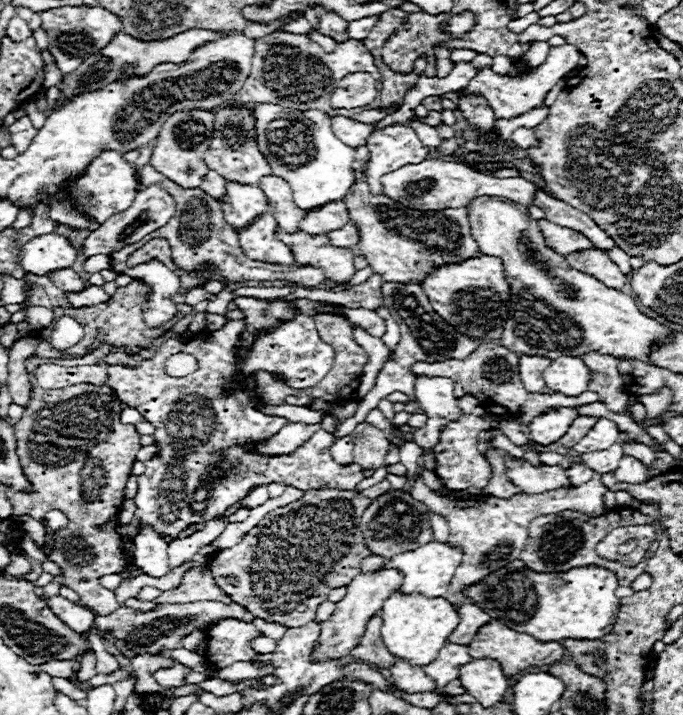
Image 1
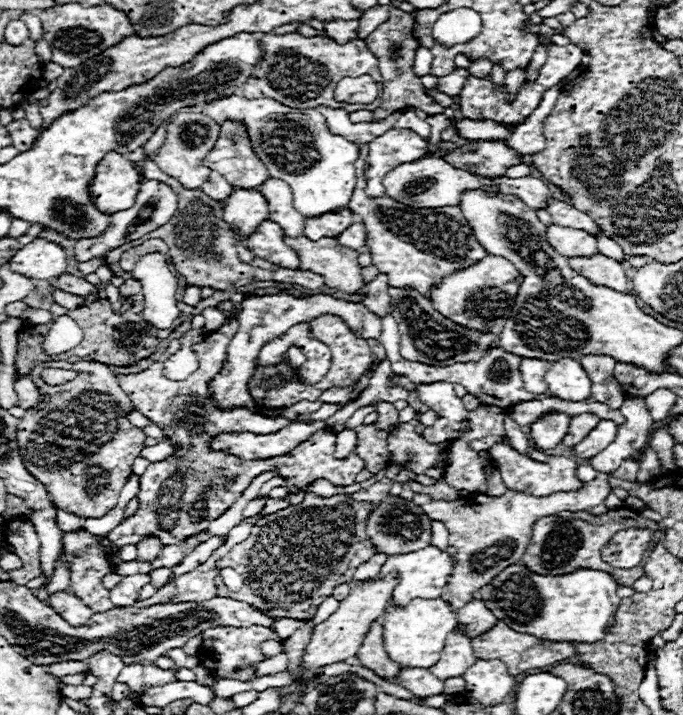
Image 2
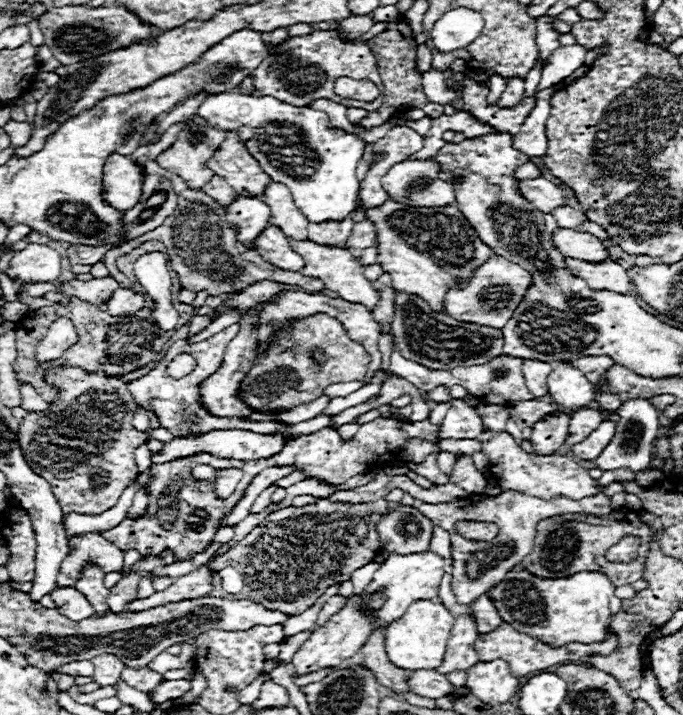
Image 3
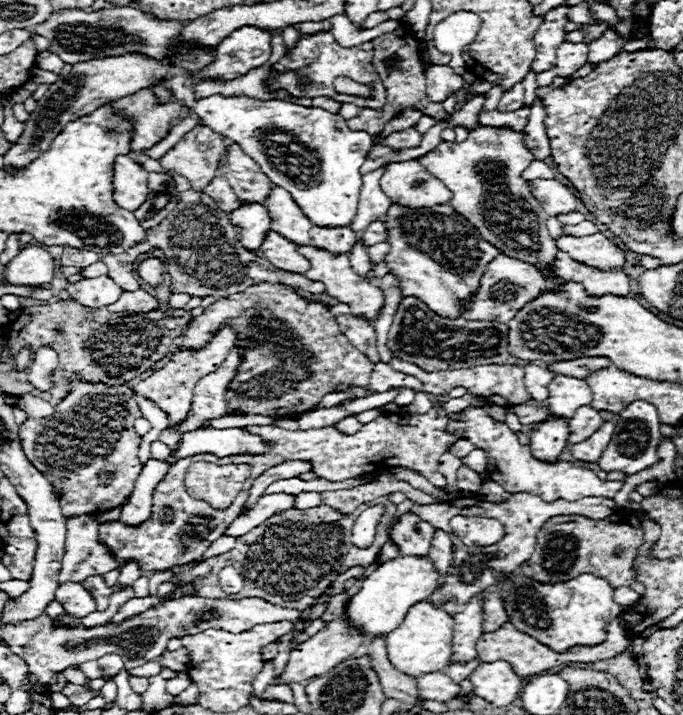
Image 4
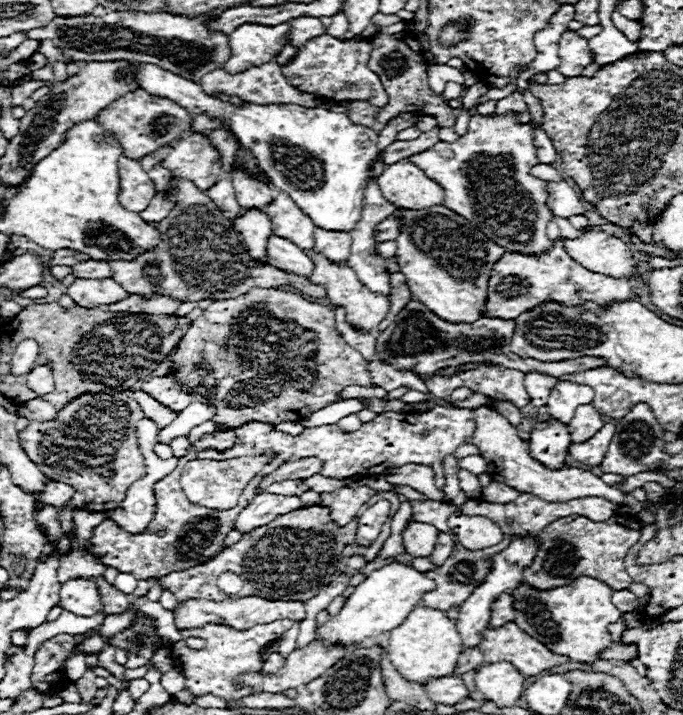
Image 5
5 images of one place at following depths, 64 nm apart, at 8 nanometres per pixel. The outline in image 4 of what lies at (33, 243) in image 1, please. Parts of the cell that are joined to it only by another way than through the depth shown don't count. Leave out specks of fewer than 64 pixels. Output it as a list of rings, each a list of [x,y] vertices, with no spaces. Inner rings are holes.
[[[28,246],[6,264],[4,278],[12,286],[42,286],[56,274],[54,258],[42,246]]]

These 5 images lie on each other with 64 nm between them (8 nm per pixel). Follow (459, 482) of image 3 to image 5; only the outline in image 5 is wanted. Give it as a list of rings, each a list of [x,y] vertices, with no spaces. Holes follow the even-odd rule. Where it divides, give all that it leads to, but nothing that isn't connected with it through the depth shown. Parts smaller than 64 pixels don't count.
[[[460,470],[458,472],[458,478],[460,478],[460,488],[466,492],[466,494],[476,494],[480,490],[480,482],[478,482],[478,476],[466,472],[466,470]]]

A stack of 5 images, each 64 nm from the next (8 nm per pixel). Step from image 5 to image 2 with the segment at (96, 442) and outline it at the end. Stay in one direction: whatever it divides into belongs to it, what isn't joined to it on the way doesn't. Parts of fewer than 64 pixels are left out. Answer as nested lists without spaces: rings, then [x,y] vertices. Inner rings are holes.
[[[48,361],[39,363],[34,366],[32,380],[36,382],[38,390],[46,396],[42,396],[42,402],[36,408],[26,410],[24,418],[18,424],[18,448],[20,448],[22,460],[28,472],[48,488],[54,504],[60,510],[66,510],[78,516],[88,516],[88,518],[104,516],[108,510],[112,510],[112,506],[116,506],[120,488],[132,476],[134,458],[138,456],[146,440],[146,434],[140,428],[132,426],[130,420],[126,418],[126,414],[134,410],[130,398],[120,388],[116,374],[100,362]],[[48,367],[76,371],[77,377],[72,382],[66,382],[64,386],[50,386],[42,382],[41,377],[41,372]]]

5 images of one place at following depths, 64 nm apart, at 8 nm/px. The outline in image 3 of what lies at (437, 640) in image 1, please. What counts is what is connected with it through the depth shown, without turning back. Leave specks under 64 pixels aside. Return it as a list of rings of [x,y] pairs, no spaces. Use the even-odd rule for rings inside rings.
[[[418,600],[410,604],[400,620],[386,628],[386,654],[402,670],[436,670],[442,666],[452,626],[454,616],[440,602]]]

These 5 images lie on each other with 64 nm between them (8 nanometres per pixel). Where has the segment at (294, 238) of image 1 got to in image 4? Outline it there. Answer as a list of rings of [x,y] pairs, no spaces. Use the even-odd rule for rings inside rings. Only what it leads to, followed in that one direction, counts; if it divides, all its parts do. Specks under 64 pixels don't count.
[[[298,246],[298,252],[302,256],[306,256],[310,260],[310,270],[304,274],[306,278],[314,280],[314,282],[322,282],[326,286],[326,294],[330,294],[334,300],[338,302],[346,302],[348,306],[354,306],[354,310],[358,310],[358,314],[370,318],[370,322],[374,322],[384,306],[384,294],[380,288],[372,286],[370,282],[366,282],[364,278],[360,278],[352,266],[350,266],[350,260],[348,256],[332,256],[328,254],[326,250],[320,250],[320,248],[314,248],[314,246]]]

